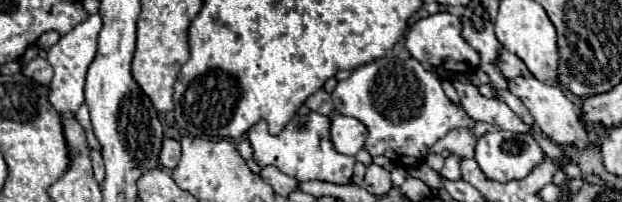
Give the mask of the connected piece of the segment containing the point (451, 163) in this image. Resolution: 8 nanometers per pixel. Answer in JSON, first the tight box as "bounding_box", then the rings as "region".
{"bounding_box":[439,154,461,180],"region":[[[451,154],[445,160],[445,166],[443,166],[443,170],[439,174],[443,178],[447,178],[447,180],[461,180],[461,158],[457,158],[455,154]]]}

